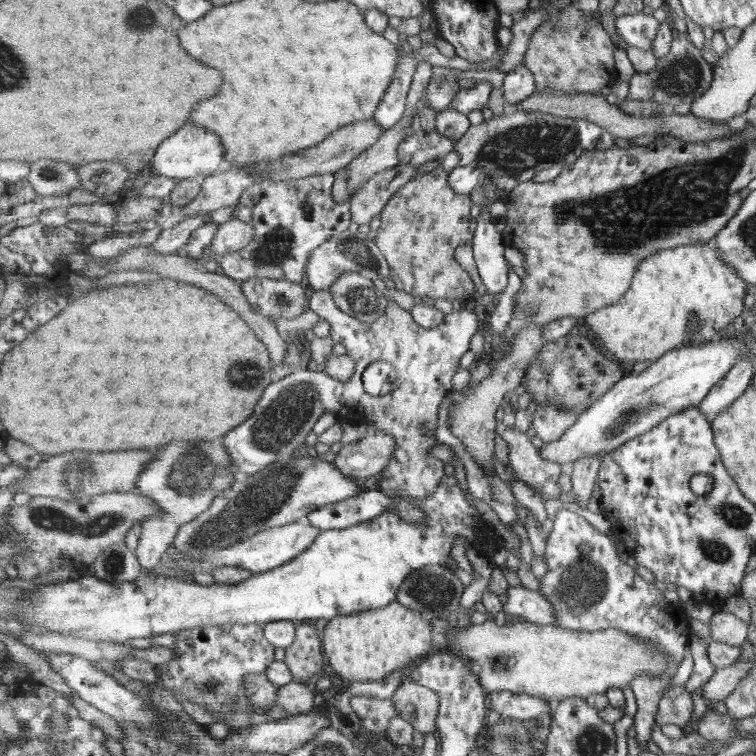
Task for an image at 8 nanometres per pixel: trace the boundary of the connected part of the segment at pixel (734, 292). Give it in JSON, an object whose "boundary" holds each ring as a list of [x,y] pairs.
{"boundary":[[[713,237],[711,241],[705,243],[699,242],[690,245],[681,245],[674,249],[665,249],[657,252],[655,255],[649,256],[644,262],[640,263],[639,268],[636,270],[634,280],[632,281],[632,287],[624,294],[623,298],[614,305],[603,307],[595,312],[592,312],[587,316],[587,324],[589,324],[593,334],[605,347],[606,352],[611,352],[617,357],[623,364],[631,366],[635,362],[642,360],[648,360],[655,362],[657,358],[661,358],[663,354],[667,354],[669,350],[675,350],[675,348],[685,347],[687,345],[695,345],[695,343],[707,343],[711,340],[716,340],[719,337],[720,330],[727,328],[743,310],[743,290],[747,294],[747,283],[739,275],[737,275],[737,269],[729,263],[723,261],[721,257],[721,251],[717,249],[717,237]]]}

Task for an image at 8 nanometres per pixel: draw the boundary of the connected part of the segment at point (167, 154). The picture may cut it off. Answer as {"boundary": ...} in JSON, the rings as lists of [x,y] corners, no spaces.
{"boundary":[[[186,124],[161,143],[151,164],[156,175],[174,178],[177,181],[187,178],[200,181],[203,177],[215,174],[223,159],[225,159],[225,145],[215,131],[201,128],[196,124]]]}

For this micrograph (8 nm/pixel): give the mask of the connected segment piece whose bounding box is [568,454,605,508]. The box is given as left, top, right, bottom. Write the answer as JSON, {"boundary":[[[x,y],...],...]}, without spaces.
{"boundary":[[[605,454],[599,457],[589,455],[575,461],[572,468],[568,470],[572,478],[574,499],[576,499],[576,504],[581,508],[587,508],[589,500],[593,498],[593,488],[597,483],[604,456]]]}

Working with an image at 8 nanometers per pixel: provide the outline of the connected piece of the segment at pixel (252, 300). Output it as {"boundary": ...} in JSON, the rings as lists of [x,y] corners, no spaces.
{"boundary":[[[251,278],[246,281],[242,281],[242,290],[244,292],[243,298],[247,300],[253,308],[257,308],[259,312],[263,313],[268,318],[271,318],[273,322],[277,318],[292,319],[301,316],[307,309],[307,304],[310,296],[307,295],[309,290],[303,288],[300,283],[296,283],[290,280],[273,280],[272,278]]]}

